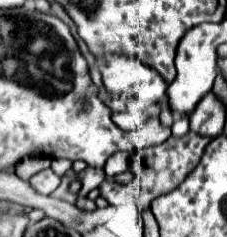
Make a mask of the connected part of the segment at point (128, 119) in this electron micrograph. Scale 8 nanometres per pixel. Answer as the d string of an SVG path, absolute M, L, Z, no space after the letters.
M123 111L123 113L113 113L113 123L123 129L123 131L133 131L143 123L145 115L143 113L131 113L131 111Z

